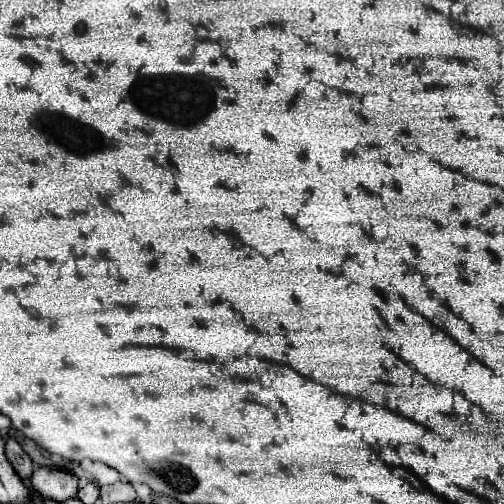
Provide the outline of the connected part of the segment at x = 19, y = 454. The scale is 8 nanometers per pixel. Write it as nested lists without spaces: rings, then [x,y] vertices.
[[[9,437],[7,443],[5,443],[5,455],[7,455],[9,463],[13,465],[13,469],[17,471],[17,475],[25,483],[29,483],[29,477],[31,477],[31,471],[33,471],[33,463],[31,463],[29,455],[21,449],[21,445],[13,437]]]

